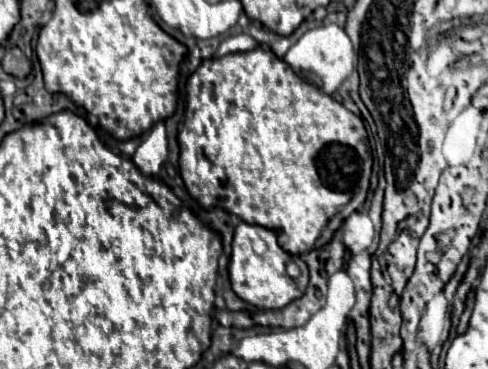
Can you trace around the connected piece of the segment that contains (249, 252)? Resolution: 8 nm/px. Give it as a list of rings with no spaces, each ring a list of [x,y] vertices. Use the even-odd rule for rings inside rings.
[[[241,222],[237,224],[233,236],[233,252],[229,258],[229,280],[233,292],[245,302],[257,308],[275,310],[303,296],[309,282],[309,272],[307,264],[299,256],[287,254],[277,244],[277,238],[271,230]]]

